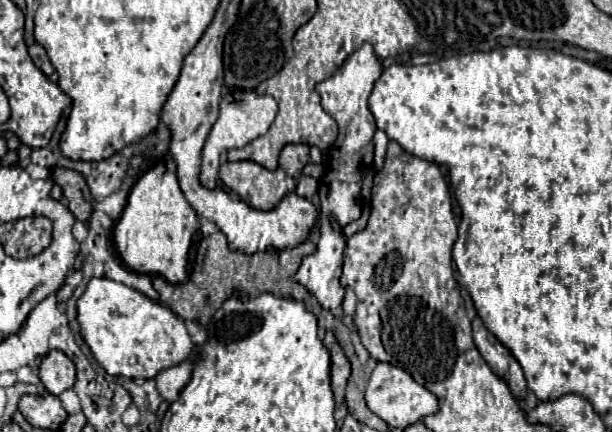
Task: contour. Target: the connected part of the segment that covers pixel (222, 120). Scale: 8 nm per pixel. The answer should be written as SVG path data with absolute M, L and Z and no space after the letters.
M232 90L228 96L222 98L220 102L220 116L216 124L212 126L208 134L208 142L204 144L202 150L202 172L200 172L200 182L206 188L216 188L216 178L218 178L218 168L220 168L220 154L230 150L230 148L242 148L254 138L262 136L268 132L270 124L274 122L278 112L278 104L272 96L266 94L256 94L256 90Z

